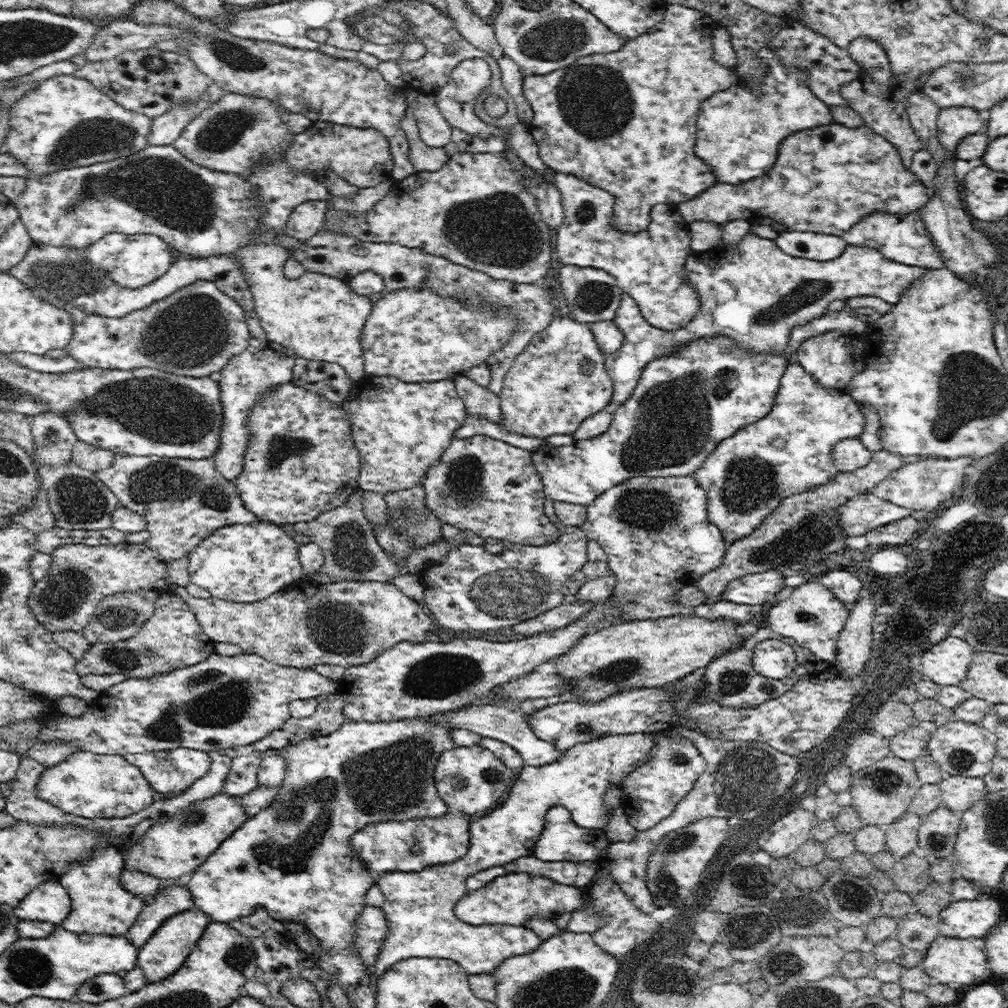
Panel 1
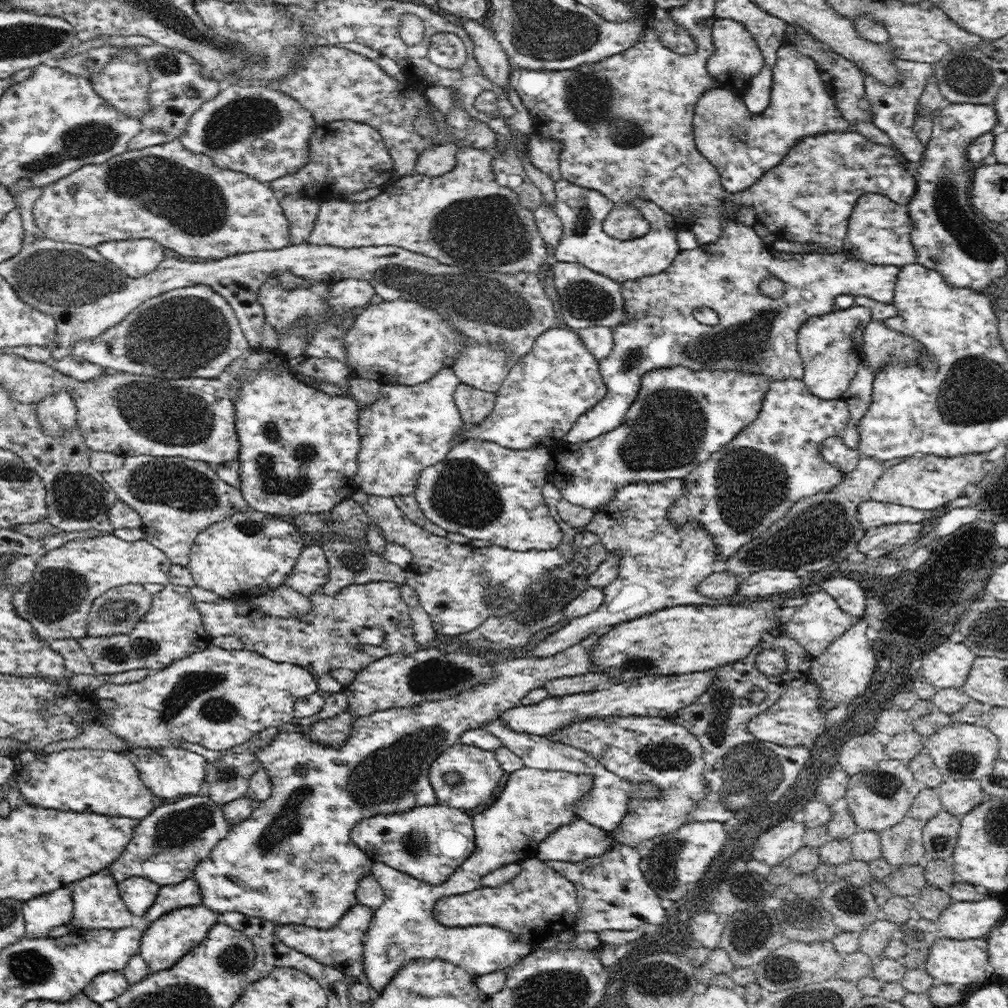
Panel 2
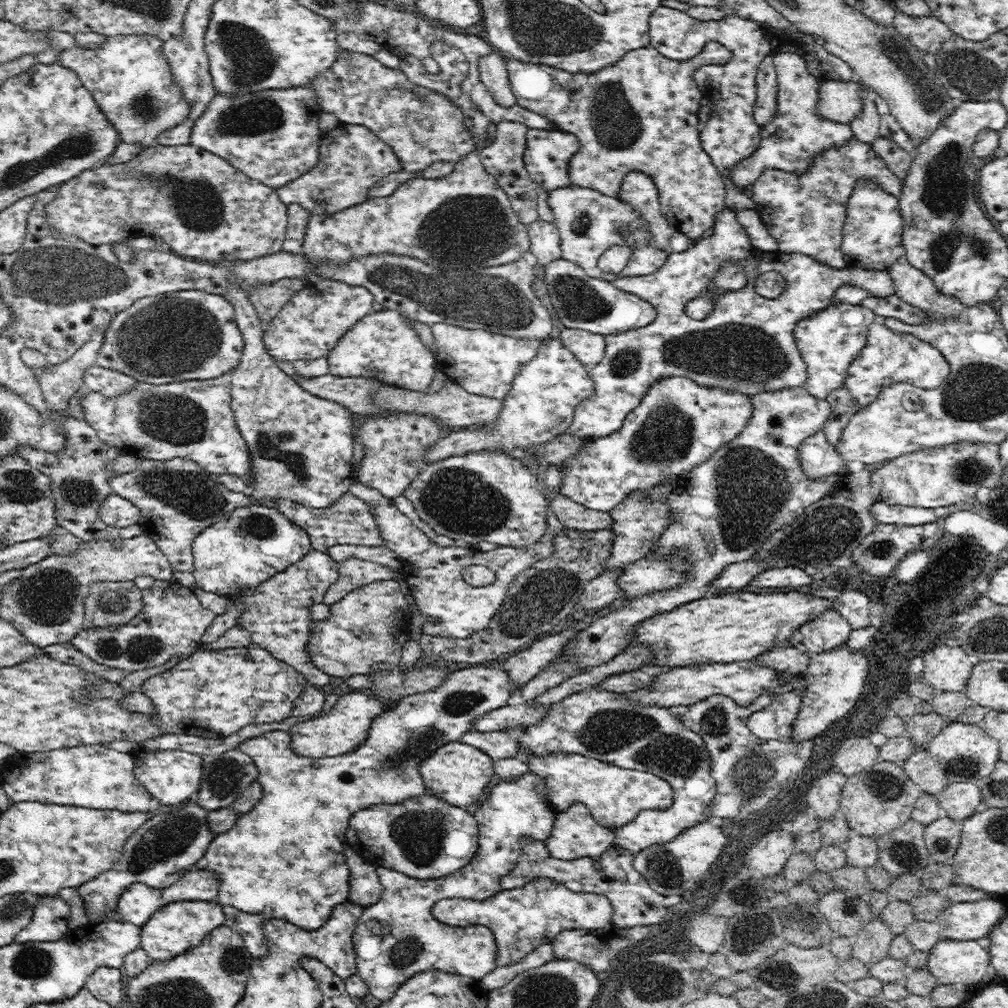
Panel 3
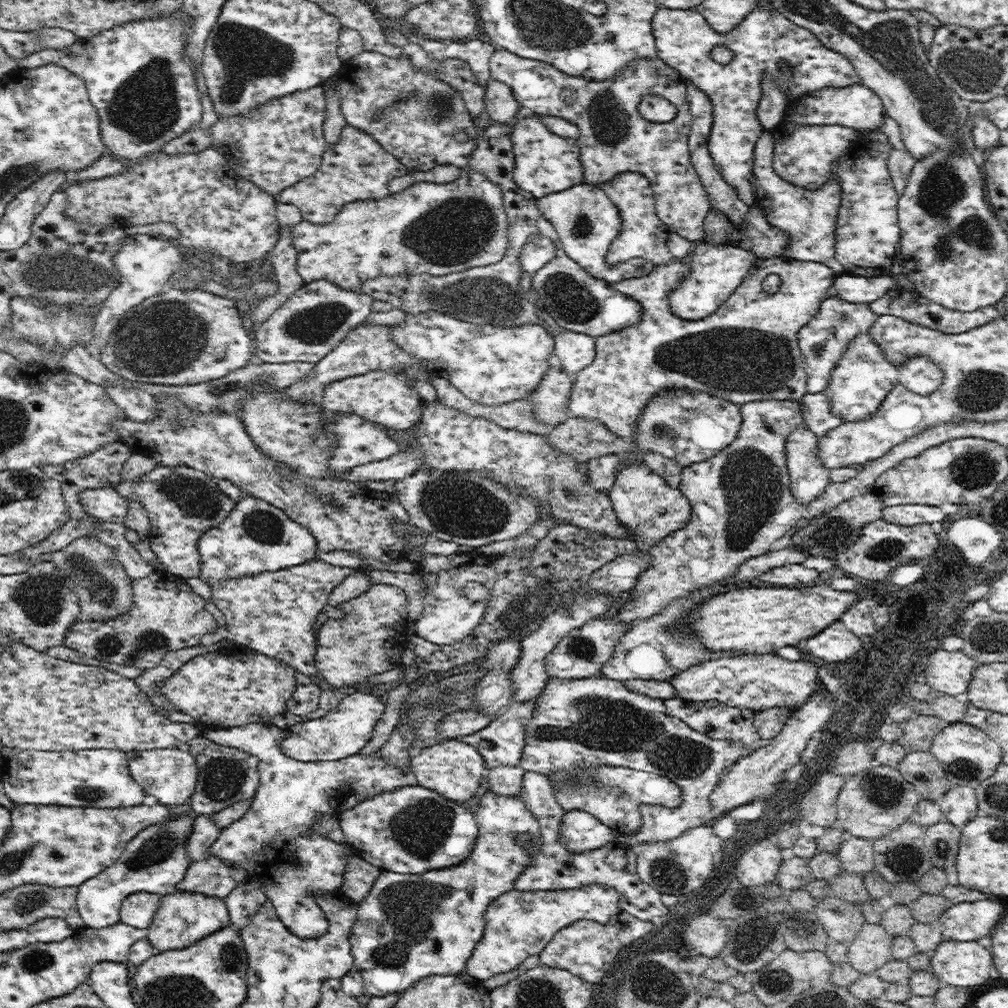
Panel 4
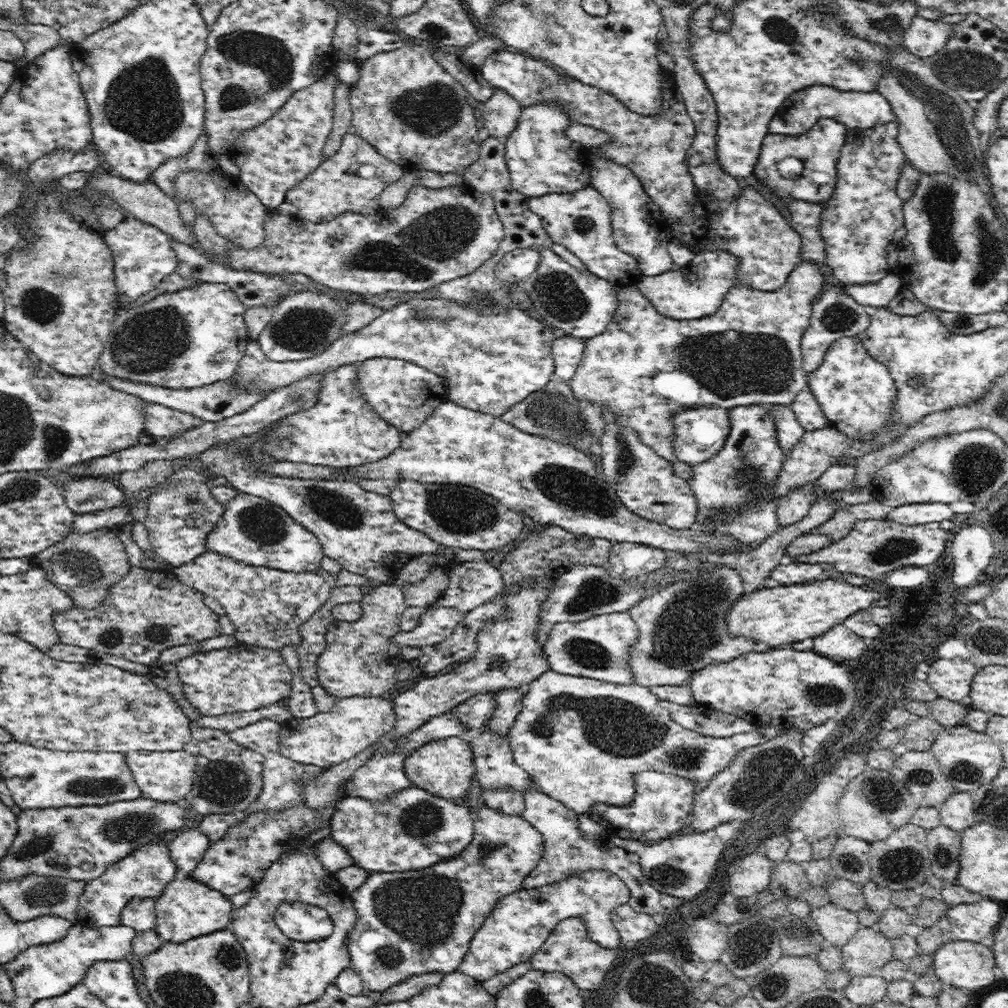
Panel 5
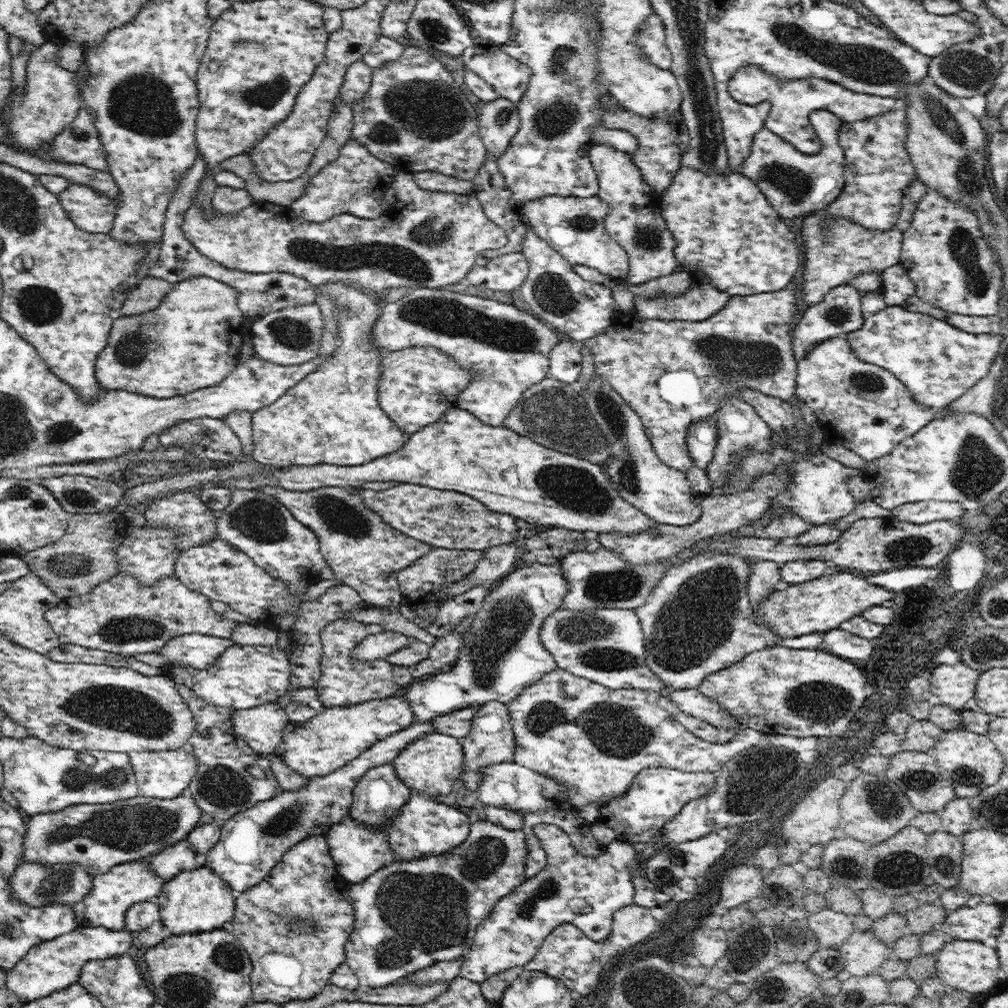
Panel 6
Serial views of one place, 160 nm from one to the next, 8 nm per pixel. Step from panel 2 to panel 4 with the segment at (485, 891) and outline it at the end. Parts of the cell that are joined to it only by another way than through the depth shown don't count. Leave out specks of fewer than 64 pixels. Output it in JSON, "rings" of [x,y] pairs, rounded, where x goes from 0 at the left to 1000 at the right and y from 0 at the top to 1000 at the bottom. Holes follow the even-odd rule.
{"rings":[[[583,877],[575,881],[554,883],[514,883],[512,881],[497,887],[481,903],[481,923],[478,933],[470,938],[470,944],[466,952],[462,954],[461,964],[479,975],[492,966],[510,962],[524,949],[535,947],[538,941],[548,933],[554,923],[562,921],[563,917],[571,913],[583,912],[600,918],[609,907],[614,907],[615,886],[610,881],[597,879],[596,877]]]}

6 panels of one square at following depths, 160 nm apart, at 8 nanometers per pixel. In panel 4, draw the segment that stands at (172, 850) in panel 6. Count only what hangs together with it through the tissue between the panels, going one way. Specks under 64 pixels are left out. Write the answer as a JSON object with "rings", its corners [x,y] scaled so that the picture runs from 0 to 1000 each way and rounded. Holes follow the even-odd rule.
{"rings":[[[197,809],[191,813],[190,819],[190,828],[185,835],[185,846],[188,850],[188,855],[193,856],[206,849],[210,836],[218,830],[220,822],[207,809]]]}

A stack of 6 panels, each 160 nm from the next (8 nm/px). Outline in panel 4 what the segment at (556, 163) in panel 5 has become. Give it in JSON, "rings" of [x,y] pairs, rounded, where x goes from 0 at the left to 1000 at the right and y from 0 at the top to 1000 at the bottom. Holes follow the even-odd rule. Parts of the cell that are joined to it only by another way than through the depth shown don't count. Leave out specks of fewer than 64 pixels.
{"rings":[[[535,114],[512,118],[509,121],[510,181],[518,188],[527,190],[533,197],[579,182],[579,166],[575,159],[572,138],[555,136],[539,124]]]}

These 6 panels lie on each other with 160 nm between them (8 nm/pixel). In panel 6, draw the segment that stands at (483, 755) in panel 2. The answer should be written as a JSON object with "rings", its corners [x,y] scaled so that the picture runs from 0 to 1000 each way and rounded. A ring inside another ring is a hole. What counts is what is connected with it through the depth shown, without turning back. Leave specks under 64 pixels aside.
{"rings":[[[435,725],[417,730],[415,734],[409,734],[407,738],[393,752],[391,763],[393,769],[407,782],[415,787],[421,787],[432,792],[437,789],[442,791],[448,786],[450,776],[457,772],[460,761],[460,745],[457,734]]]}

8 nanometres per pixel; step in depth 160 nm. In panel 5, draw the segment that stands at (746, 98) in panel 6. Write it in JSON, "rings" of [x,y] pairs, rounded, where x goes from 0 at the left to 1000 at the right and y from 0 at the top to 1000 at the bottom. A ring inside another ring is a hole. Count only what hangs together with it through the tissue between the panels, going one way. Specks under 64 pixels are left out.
{"rings":[[[809,84],[784,93],[764,119],[762,131],[779,134],[801,132],[815,117],[827,117],[843,128],[861,128],[869,123],[885,121],[889,115],[879,96],[869,89],[835,90],[823,85]]]}

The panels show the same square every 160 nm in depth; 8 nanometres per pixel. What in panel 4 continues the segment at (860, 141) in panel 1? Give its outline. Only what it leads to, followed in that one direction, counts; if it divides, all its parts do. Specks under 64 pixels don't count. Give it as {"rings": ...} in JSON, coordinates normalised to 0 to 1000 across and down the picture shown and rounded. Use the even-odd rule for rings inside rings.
{"rings":[[[766,130],[759,131],[749,143],[747,159],[747,188],[749,200],[759,212],[760,218],[770,226],[777,228],[784,238],[778,247],[777,254],[793,259],[814,260],[828,271],[836,272],[837,265],[827,254],[828,219],[834,202],[835,184],[827,178],[831,159],[826,161],[825,176],[810,188],[793,186],[770,173],[766,166]]]}

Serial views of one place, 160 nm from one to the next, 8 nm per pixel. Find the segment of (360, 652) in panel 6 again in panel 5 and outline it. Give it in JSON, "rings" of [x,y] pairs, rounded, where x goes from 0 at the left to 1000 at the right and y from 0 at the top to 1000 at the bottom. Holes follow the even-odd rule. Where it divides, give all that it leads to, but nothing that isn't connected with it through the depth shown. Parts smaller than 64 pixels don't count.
{"rings":[[[429,600],[419,608],[415,621],[407,626],[397,626],[391,636],[401,644],[435,639],[448,629],[448,625],[460,615],[461,607],[442,600]]]}

